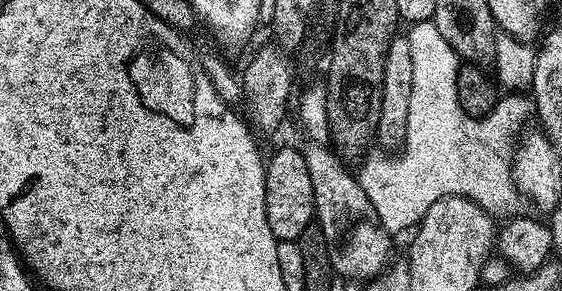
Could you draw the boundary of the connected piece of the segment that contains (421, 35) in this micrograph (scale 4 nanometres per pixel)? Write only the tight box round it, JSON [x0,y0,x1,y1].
[404,20,537,218]

